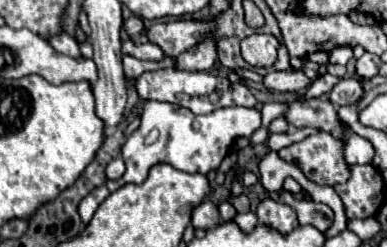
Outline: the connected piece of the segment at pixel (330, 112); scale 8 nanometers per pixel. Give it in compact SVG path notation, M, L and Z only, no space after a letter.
M311 98L311 100L293 100L289 102L283 118L289 126L295 128L323 128L325 132L333 134L335 138L345 136L347 132L341 128L341 120L333 108L333 104L325 98Z

